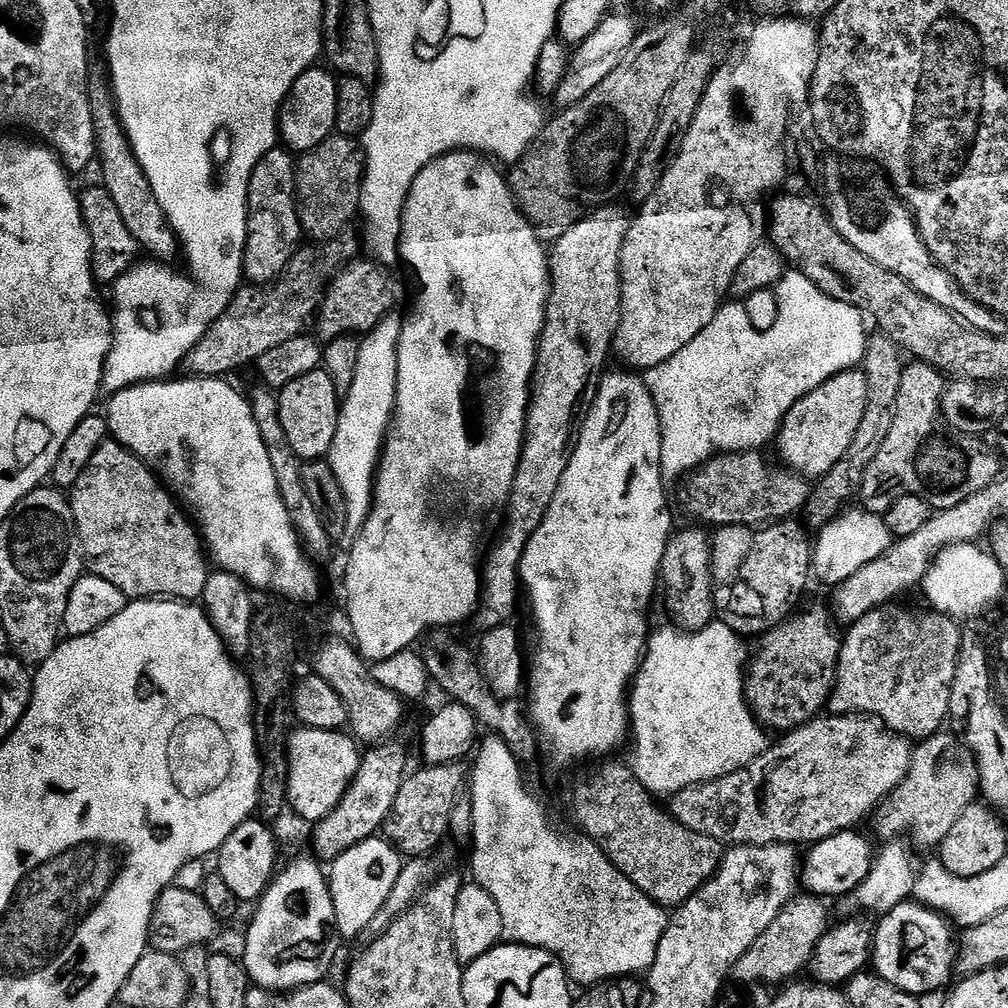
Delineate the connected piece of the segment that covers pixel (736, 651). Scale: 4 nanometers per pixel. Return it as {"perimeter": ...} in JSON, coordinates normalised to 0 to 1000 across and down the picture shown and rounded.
{"perimeter":[[[713,617],[701,619],[699,623],[691,627],[676,627],[670,621],[662,622],[655,623],[652,627],[650,624],[644,630],[643,642],[639,644],[639,654],[635,657],[635,663],[631,667],[631,674],[627,676],[623,692],[625,742],[627,738],[627,754],[625,753],[627,769],[630,770],[633,776],[637,776],[637,780],[641,780],[641,784],[651,792],[656,792],[655,790],[666,792],[682,782],[688,782],[693,778],[699,778],[705,774],[728,768],[732,764],[739,762],[744,756],[748,756],[748,752],[755,750],[764,740],[764,733],[762,734],[763,727],[759,725],[754,715],[750,713],[746,703],[742,701],[741,692],[738,691],[740,660],[744,655],[744,647],[738,644],[739,636],[731,631],[728,625],[724,625],[724,621]]]}

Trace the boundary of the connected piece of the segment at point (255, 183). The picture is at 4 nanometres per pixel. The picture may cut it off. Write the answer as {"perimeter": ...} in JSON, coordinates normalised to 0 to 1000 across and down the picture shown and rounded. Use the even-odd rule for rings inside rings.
{"perimeter":[[[281,145],[269,147],[252,165],[246,182],[246,223],[242,245],[242,278],[250,284],[268,284],[284,268],[300,242],[298,204],[294,192],[296,159]]]}

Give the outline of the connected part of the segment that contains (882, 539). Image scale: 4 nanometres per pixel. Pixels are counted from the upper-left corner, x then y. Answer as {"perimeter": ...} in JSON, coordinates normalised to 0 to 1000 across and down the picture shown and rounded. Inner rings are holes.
{"perimeter":[[[856,506],[843,508],[836,514],[823,517],[818,524],[813,525],[808,536],[806,566],[809,574],[812,573],[822,581],[834,579],[836,575],[843,573],[846,563],[854,563],[859,558],[871,554],[887,539],[887,533],[883,530],[881,523],[877,521],[876,511],[862,510]]]}

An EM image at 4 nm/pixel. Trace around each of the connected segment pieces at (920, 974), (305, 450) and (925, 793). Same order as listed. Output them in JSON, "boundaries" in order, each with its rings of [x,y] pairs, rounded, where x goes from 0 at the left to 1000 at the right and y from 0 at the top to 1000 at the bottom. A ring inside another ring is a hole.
{"boundaries":[[[[898,895],[887,899],[887,903],[876,906],[869,917],[864,959],[870,968],[883,974],[883,978],[891,978],[891,982],[910,990],[920,989],[920,984],[929,984],[932,980],[939,981],[950,947],[950,933],[947,928],[944,930],[944,925],[945,918],[917,897]]],[[[320,367],[300,371],[300,375],[288,379],[288,383],[277,386],[276,396],[280,425],[292,450],[302,458],[322,455],[331,442],[339,400],[339,394],[331,387],[331,379],[327,379],[327,371]]],[[[934,724],[908,743],[899,772],[864,811],[863,817],[869,820],[870,827],[877,835],[889,835],[897,831],[893,829],[905,829],[906,835],[913,841],[932,842],[946,815],[954,812],[954,804],[958,804],[969,793],[968,756],[959,741],[941,726]]]]}

